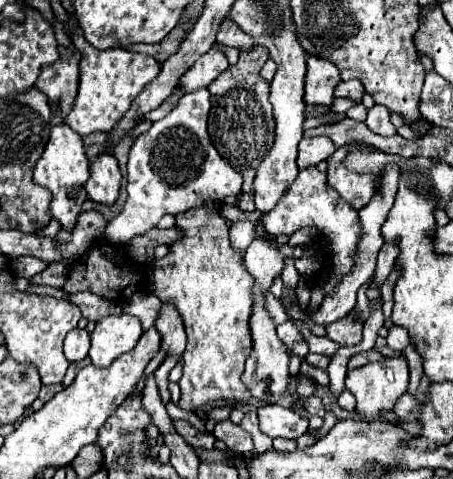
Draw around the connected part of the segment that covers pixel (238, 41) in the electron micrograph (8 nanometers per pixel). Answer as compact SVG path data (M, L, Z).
M232 19L222 21L222 27L220 27L218 35L216 35L216 43L236 47L240 51L248 51L248 49L254 47L254 41Z

